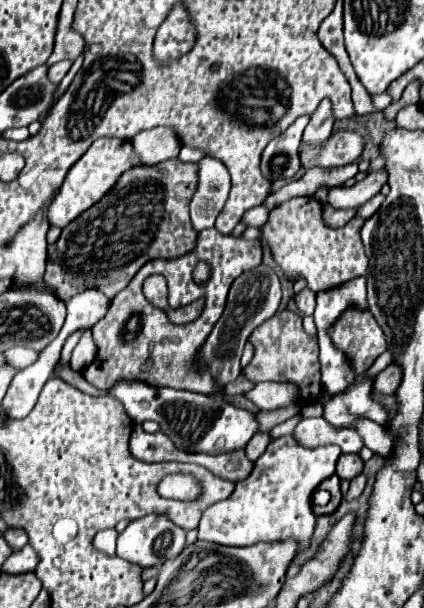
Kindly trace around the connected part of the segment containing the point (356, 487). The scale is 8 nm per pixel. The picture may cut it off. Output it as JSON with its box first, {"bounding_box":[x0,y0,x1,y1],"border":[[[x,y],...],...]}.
{"bounding_box":[344,474,366,500],"border":[[[360,474],[360,476],[356,476],[352,482],[350,482],[350,490],[346,492],[346,496],[344,496],[344,500],[354,500],[354,498],[358,498],[360,494],[362,494],[362,490],[364,490],[364,486],[366,486],[366,476],[364,474]]]}

